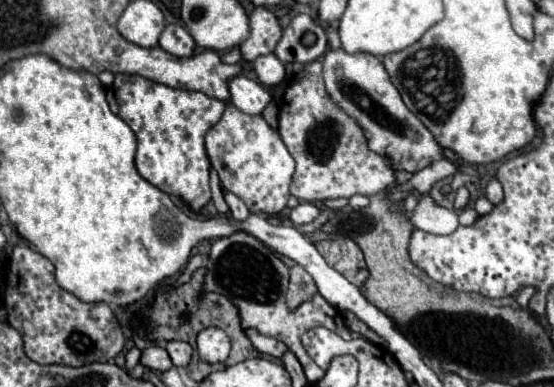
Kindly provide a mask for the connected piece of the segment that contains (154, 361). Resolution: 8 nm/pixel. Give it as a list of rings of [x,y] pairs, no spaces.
[[[159,345],[145,347],[141,351],[141,361],[139,363],[149,367],[149,369],[155,369],[155,371],[167,371],[167,369],[173,367],[169,353],[163,347],[159,347]]]

